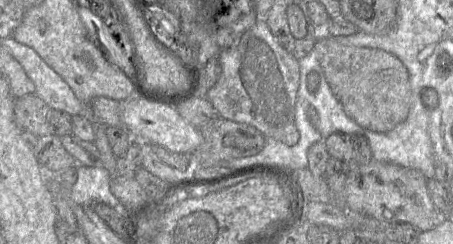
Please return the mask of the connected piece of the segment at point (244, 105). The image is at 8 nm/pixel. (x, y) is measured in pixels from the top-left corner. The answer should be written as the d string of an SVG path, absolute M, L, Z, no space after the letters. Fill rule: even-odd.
M255 17L255 25L244 32L227 49L222 49L218 55L221 75L216 84L211 87L206 98L222 118L247 124L258 129L265 138L271 137L288 146L298 143L300 134L295 125L295 106L300 84L300 66L271 33L265 19Z

